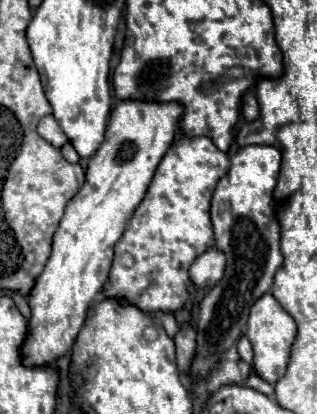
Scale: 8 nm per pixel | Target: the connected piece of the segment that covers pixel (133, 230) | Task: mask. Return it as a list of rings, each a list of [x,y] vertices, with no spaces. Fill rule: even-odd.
[[[198,136],[198,138],[180,138],[162,158],[158,164],[158,170],[148,186],[146,196],[134,210],[124,236],[116,244],[116,258],[110,270],[110,286],[104,290],[104,296],[114,296],[122,302],[132,302],[140,310],[152,314],[156,310],[166,310],[166,312],[176,312],[182,308],[182,304],[188,298],[188,268],[190,264],[206,252],[210,246],[214,246],[214,234],[212,234],[212,224],[210,224],[210,198],[216,188],[216,182],[228,172],[230,160],[224,152],[220,152],[210,138]],[[122,254],[132,254],[134,264],[124,266],[120,262]]]

